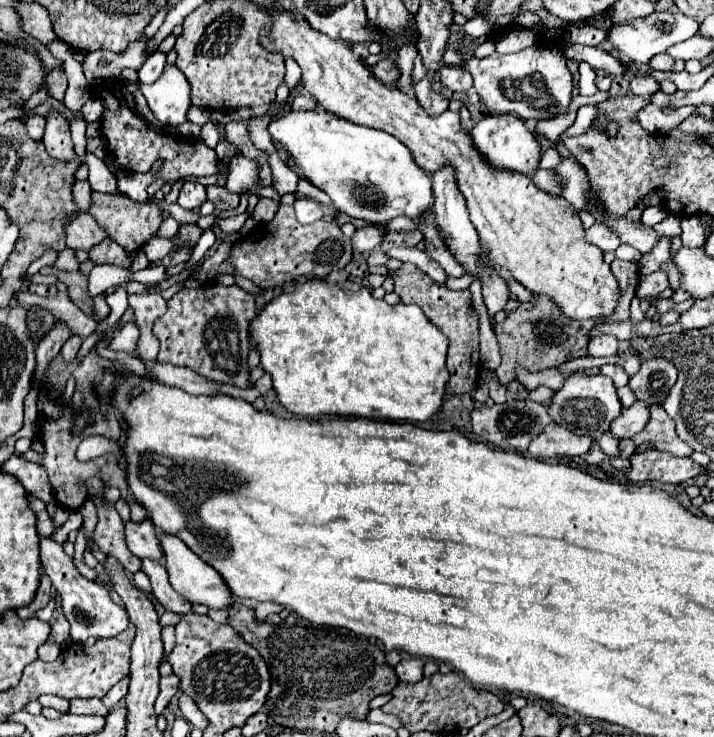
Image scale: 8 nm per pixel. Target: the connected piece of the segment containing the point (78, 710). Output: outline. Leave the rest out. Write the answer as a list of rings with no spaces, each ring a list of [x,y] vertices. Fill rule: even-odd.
[[[73,699],[71,701],[71,713],[105,717],[109,713],[109,709],[103,705],[101,699]]]

